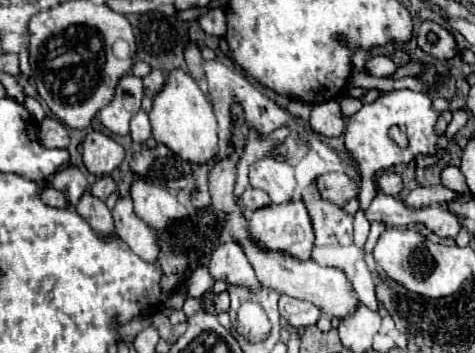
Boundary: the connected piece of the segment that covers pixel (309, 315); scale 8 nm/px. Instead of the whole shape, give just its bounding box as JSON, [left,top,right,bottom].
[280,294,320,328]

